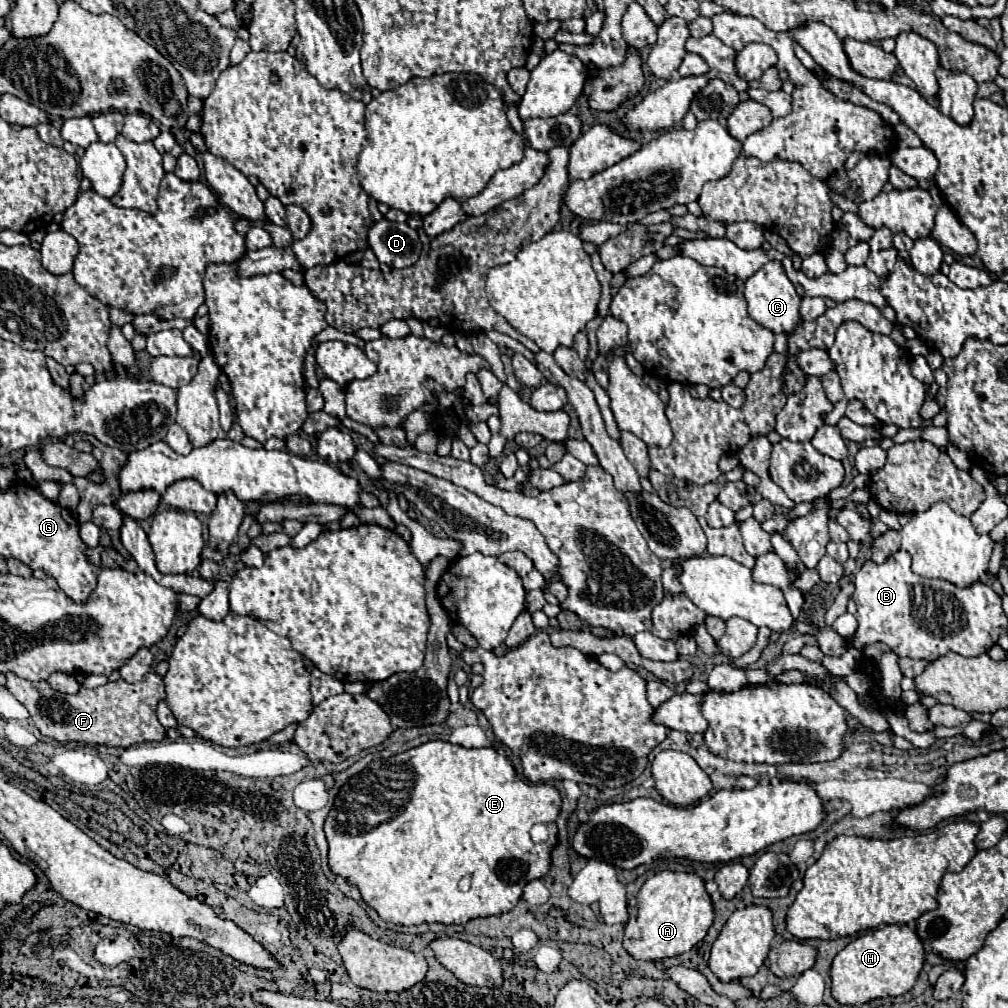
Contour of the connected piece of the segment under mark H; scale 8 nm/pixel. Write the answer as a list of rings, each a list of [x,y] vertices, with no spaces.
[[[884,925],[866,931],[836,955],[832,963],[832,995],[844,1005],[862,1005],[880,997],[904,995],[914,987],[924,957],[926,951],[914,925]]]

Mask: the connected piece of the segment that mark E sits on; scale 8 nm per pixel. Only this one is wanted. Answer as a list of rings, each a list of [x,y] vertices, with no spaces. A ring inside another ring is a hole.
[[[428,741],[424,745],[418,745],[414,749],[408,749],[404,753],[398,753],[394,757],[388,759],[376,759],[372,761],[362,773],[350,777],[340,793],[336,795],[334,807],[324,823],[324,833],[328,839],[328,859],[330,859],[330,869],[334,875],[342,875],[346,877],[352,885],[356,885],[362,893],[362,899],[378,911],[378,915],[384,921],[392,921],[396,925],[418,925],[418,923],[444,923],[444,925],[462,925],[470,919],[476,917],[488,917],[488,915],[498,915],[498,913],[506,913],[510,909],[516,907],[516,903],[522,897],[522,889],[526,883],[530,883],[532,879],[540,879],[550,871],[550,863],[552,863],[552,849],[558,843],[558,827],[556,827],[556,819],[560,815],[562,809],[562,795],[560,791],[550,785],[550,783],[528,783],[522,781],[512,763],[508,761],[508,757],[504,753],[498,753],[494,747],[480,747],[480,749],[466,749],[460,745],[452,745],[446,741]],[[536,823],[544,823],[550,829],[550,835],[544,843],[534,843],[530,839],[530,829]],[[464,875],[472,875],[472,885],[470,891],[462,893],[458,887],[458,881]]]

